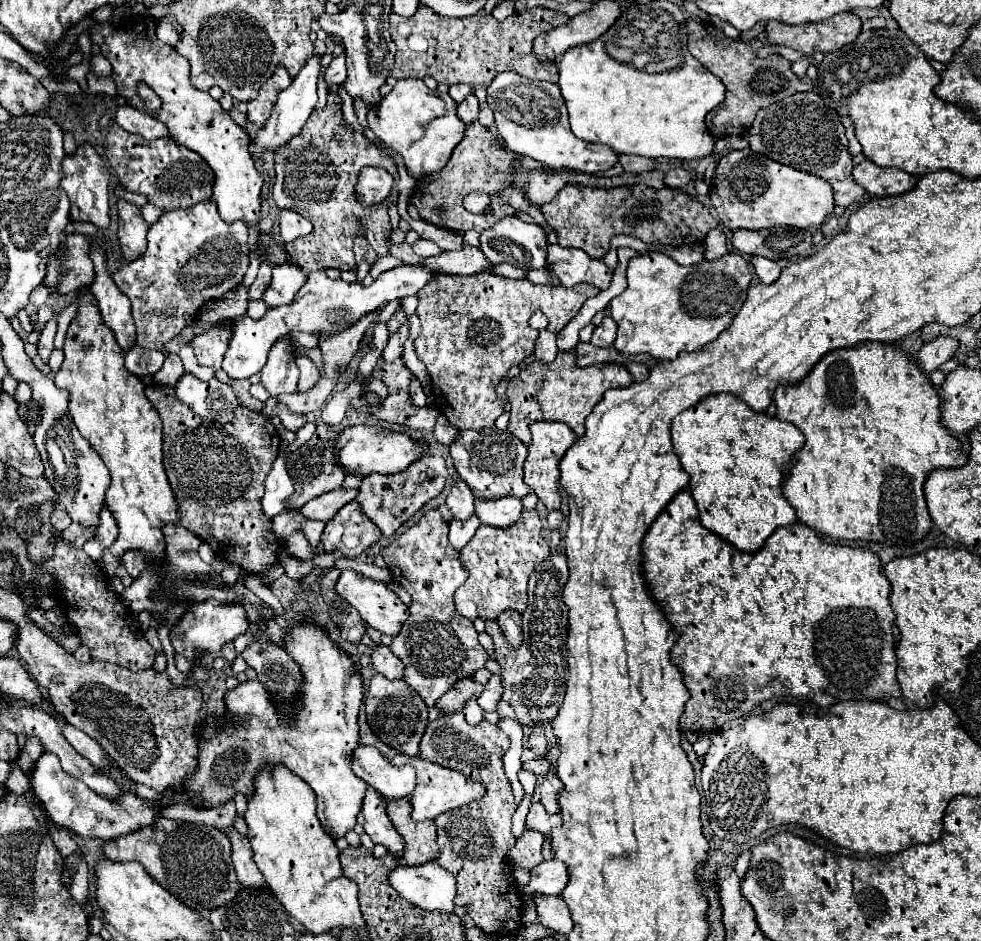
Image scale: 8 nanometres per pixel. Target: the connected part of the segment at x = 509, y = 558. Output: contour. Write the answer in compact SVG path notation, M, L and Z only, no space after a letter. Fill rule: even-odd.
M522 509L518 523L502 529L480 525L474 533L470 545L462 549L462 563L468 569L468 579L458 587L454 595L456 609L470 621L480 619L496 619L506 609L522 613L528 605L526 583L528 575L534 571L538 563L548 559L550 547L542 537L542 523L536 509Z

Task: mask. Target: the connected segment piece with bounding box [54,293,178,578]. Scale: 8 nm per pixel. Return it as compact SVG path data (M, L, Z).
M84 293L78 299L78 315L68 327L64 363L58 369L54 383L70 393L68 409L78 431L110 471L106 507L116 519L118 539L102 553L98 563L103 573L111 578L126 551L142 553L148 567L164 563L166 541L162 529L168 523L178 523L178 503L162 465L160 415L146 399L142 381L126 371L124 353L120 351L112 331L104 327L92 293Z

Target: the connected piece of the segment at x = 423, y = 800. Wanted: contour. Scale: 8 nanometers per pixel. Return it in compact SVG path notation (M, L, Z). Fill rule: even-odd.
M394 755L394 759L390 761L392 765L412 765L416 769L416 789L410 795L410 803L412 803L412 819L414 821L426 821L426 819L434 819L436 815L450 811L450 809L458 809L466 803L470 803L476 797L482 797L486 793L484 785L464 777L458 771L446 769L438 763L432 761L424 761L420 757L408 757L408 755Z

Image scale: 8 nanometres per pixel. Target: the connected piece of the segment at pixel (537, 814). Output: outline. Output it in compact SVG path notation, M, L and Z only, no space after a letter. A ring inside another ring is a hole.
M538 801L532 803L530 813L526 817L526 827L528 829L540 831L544 835L544 839L548 839L552 827L556 827L556 825L562 825L562 817L558 813L556 815L550 815L550 813L546 813L546 809Z

